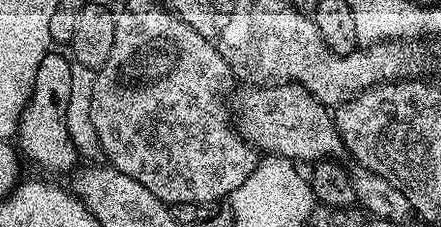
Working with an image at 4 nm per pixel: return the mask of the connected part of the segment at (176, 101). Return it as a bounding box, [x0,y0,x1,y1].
[89,19,261,207]

